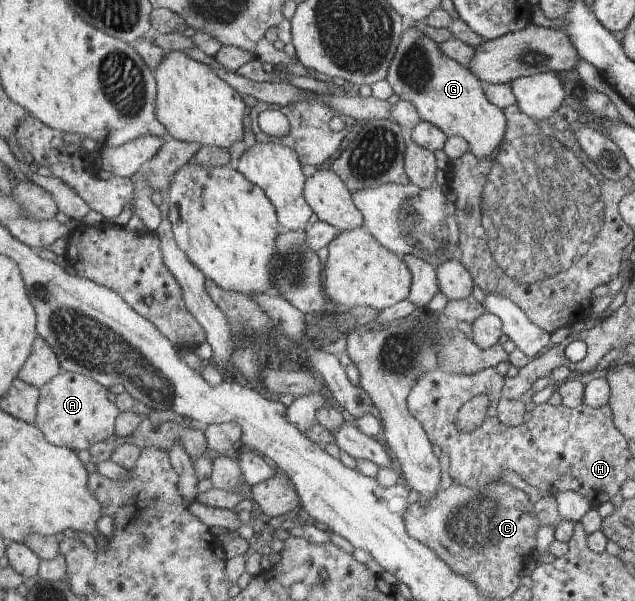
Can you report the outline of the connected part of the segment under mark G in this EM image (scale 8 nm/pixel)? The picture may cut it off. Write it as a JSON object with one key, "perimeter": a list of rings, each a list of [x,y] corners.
{"perimeter":[[[406,25],[387,81],[400,99],[413,102],[423,121],[444,130],[449,138],[462,136],[480,159],[490,157],[505,141],[508,118],[486,95],[486,84],[469,67],[442,51],[442,46],[419,27]]]}

